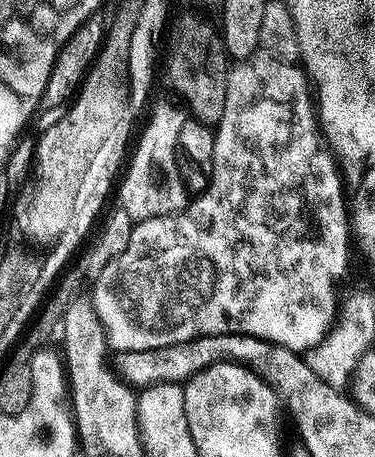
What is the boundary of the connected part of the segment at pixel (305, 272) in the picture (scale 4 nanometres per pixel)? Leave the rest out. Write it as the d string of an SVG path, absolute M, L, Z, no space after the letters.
M258 50L252 56L238 59L230 67L223 118L215 125L213 173L208 188L194 195L186 208L175 216L136 221L131 230L131 242L127 242L127 250L111 258L111 262L107 262L107 266L103 266L101 273L92 281L91 303L105 331L108 347L114 353L155 350L163 346L175 346L179 342L191 342L204 336L239 334L269 340L293 352L304 354L325 338L334 323L335 313L339 308L339 294L337 298L337 288L333 285L333 280L344 274L345 267L349 264L349 248L351 252L351 216L347 211L343 177L332 151L323 143L315 104L311 99L311 85L304 71L296 63L277 60L268 52Z

